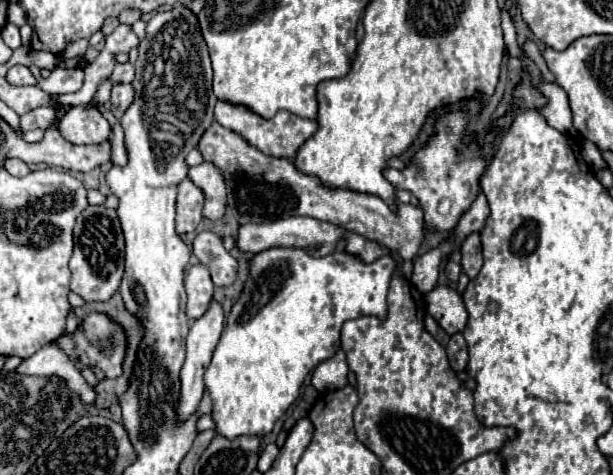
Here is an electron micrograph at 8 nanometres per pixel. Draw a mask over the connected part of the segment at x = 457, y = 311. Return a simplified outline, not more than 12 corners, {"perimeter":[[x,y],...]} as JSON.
{"perimeter":[[451,287],[427,293],[427,311],[445,333],[461,333],[467,311]]}

